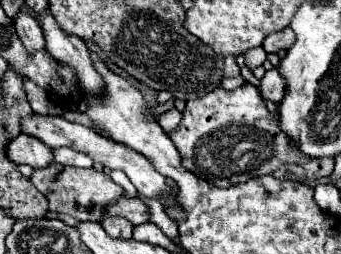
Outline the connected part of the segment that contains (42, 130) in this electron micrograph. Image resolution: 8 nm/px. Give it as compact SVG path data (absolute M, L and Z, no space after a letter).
M31 114L29 118L25 118L25 122L21 124L21 130L27 132L29 136L37 136L41 142L45 142L49 148L73 148L77 152L83 152L83 154L89 154L93 158L95 164L101 164L103 168L109 168L109 170L123 170L129 180L135 184L139 196L145 196L145 198L151 198L151 200L159 200L161 198L173 198L173 206L171 204L165 204L165 212L171 220L175 222L183 222L187 218L185 210L181 208L181 204L177 202L177 190L173 190L167 182L165 182L165 176L161 176L157 172L157 168L153 166L153 162L149 158L145 158L143 154L127 148L125 144L119 144L119 142L113 142L101 134L97 134L93 128L87 128L87 126L81 126L81 124L73 124L61 116L39 116L39 114Z

